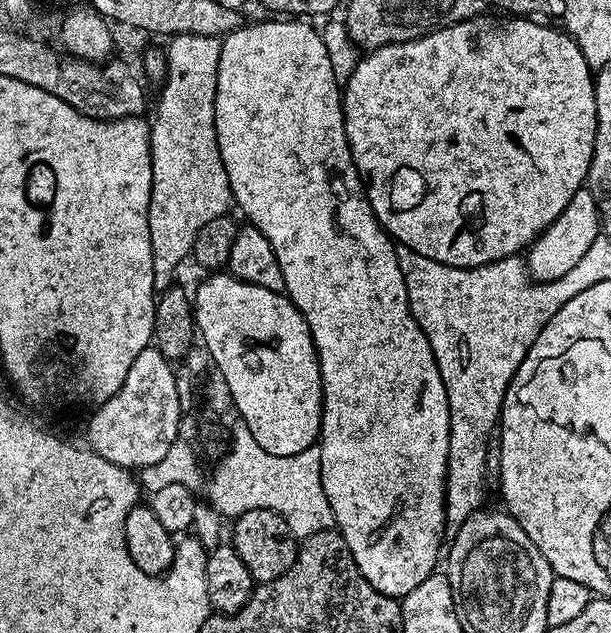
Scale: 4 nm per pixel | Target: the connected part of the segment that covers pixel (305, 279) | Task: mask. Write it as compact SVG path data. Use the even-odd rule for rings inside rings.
M274 19L278 21L260 21L257 25L245 24L243 27L232 30L227 34L222 41L222 55L218 63L218 91L216 92L216 134L218 135L218 151L222 155L222 163L226 167L226 175L230 179L230 191L232 192L232 199L235 208L241 209L242 212L248 216L247 220L257 228L269 240L270 247L277 256L279 267L281 267L282 278L285 280L285 287L283 292L296 305L301 315L305 317L306 323L309 325L309 330L312 332L313 343L316 344L317 359L320 360L321 369L321 383L324 387L323 413L321 415L321 425L318 444L320 446L320 454L322 455L322 491L326 491L326 499L330 503L330 507L334 511L334 519L336 520L335 528L346 539L346 547L350 547L350 555L354 555L354 563L358 567L358 571L362 571L362 575L372 586L380 593L386 594L388 597L403 599L407 593L414 591L414 587L418 587L418 583L422 583L422 579L426 579L437 568L436 560L441 560L442 545L440 549L440 541L444 537L444 484L446 483L447 471L447 447L450 444L450 407L447 405L446 387L443 386L442 375L439 374L438 363L435 361L434 351L431 350L430 343L427 341L426 335L422 331L422 327L415 321L414 315L411 313L411 303L408 301L406 283L403 281L402 270L398 265L398 255L396 254L396 245L394 244L388 233L380 226L380 220L374 215L374 211L370 207L368 198L364 196L364 181L360 177L360 172L356 169L356 164L352 158L352 152L348 146L348 136L346 135L346 127L344 126L344 102L342 100L341 86L334 83L334 71L330 71L330 58L326 55L326 47L322 47L322 39L319 32L314 28L311 29L308 25L300 19Z

